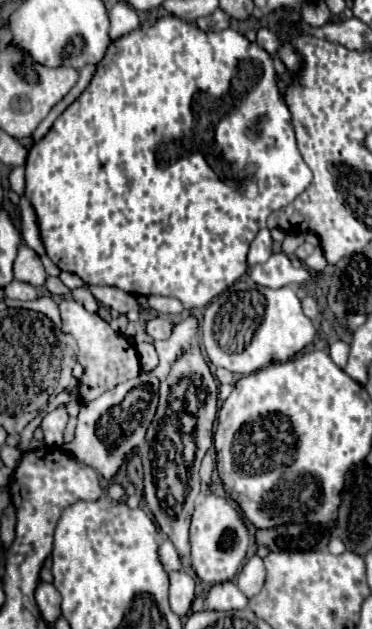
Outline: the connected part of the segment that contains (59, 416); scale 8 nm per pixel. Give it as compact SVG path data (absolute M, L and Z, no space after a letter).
M56 408L56 410L46 414L40 428L44 430L44 440L48 446L60 446L62 444L62 432L68 424L68 418L70 416L68 416L66 408Z

